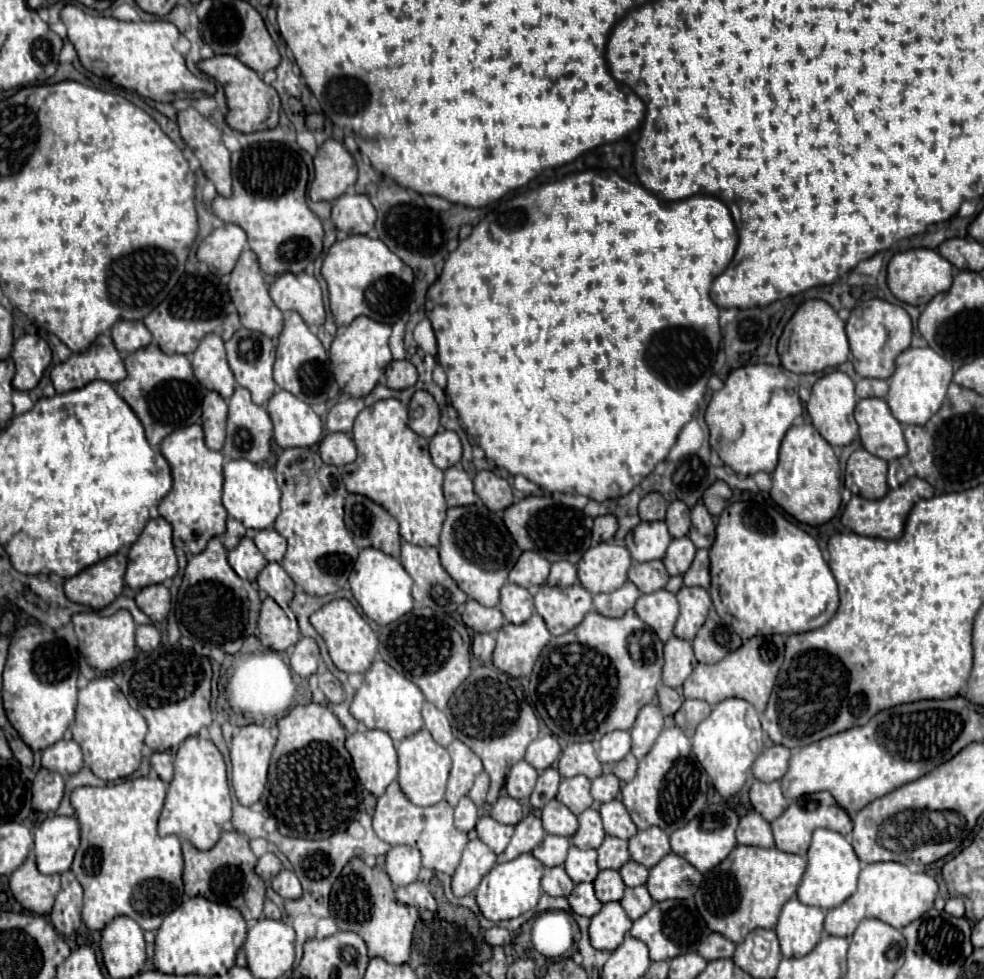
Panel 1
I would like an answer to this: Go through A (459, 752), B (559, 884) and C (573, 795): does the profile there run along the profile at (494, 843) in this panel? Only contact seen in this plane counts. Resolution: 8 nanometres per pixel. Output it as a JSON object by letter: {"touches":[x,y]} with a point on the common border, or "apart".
{"A":"apart","B":"apart","C":"apart"}

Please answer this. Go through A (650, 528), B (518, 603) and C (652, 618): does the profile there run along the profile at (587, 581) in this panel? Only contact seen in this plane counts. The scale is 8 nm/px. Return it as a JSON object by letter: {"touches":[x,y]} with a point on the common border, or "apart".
{"A":{"touches":[629,552]},"B":"apart","C":"apart"}

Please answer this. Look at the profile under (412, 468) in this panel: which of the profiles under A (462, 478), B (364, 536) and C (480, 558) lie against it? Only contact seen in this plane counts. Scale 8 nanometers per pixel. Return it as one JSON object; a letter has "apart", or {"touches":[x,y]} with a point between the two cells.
{"A":{"touches":[443,492]},"B":{"touches":[376,503]},"C":{"touches":[441,526]}}

